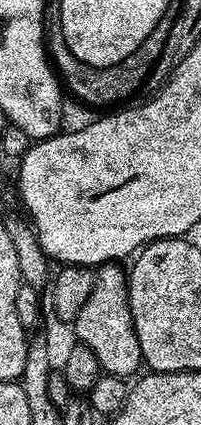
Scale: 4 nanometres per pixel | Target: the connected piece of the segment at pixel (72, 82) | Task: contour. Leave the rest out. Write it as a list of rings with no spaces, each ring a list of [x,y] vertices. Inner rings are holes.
[[[150,33],[150,37],[146,37],[146,41],[142,41],[142,45],[134,53],[130,53],[130,57],[126,57],[113,67],[91,67],[86,65],[82,61],[78,61],[78,57],[74,57],[74,53],[70,53],[69,48],[66,48],[66,55],[52,55],[54,47],[46,47],[46,50],[55,70],[58,72],[59,78],[62,80],[63,86],[67,90],[69,87],[82,102],[89,103],[92,107],[112,109],[128,101],[123,101],[123,99],[130,98],[140,86],[144,87],[147,84],[148,74],[152,72],[152,67],[162,53],[162,45],[152,45],[154,37],[156,37],[156,34]]]

